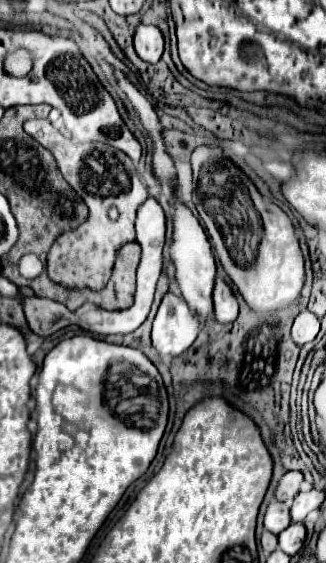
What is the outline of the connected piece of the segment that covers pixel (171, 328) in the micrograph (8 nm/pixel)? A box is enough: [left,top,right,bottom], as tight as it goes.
[151,292,201,358]

